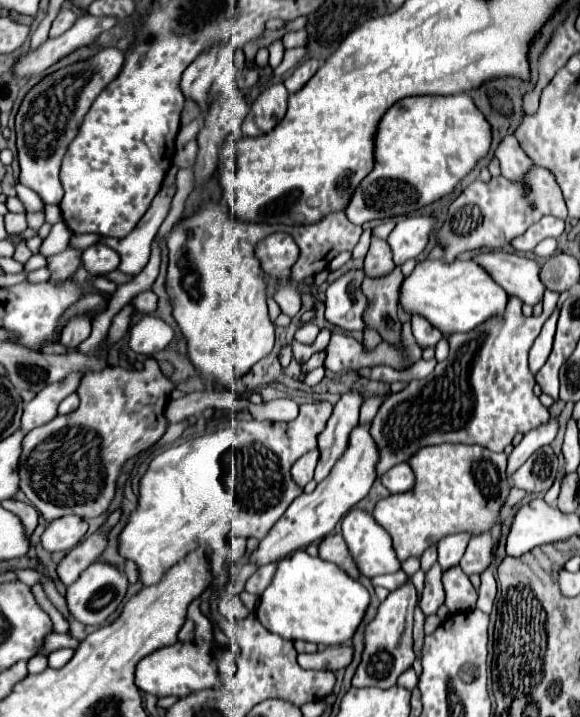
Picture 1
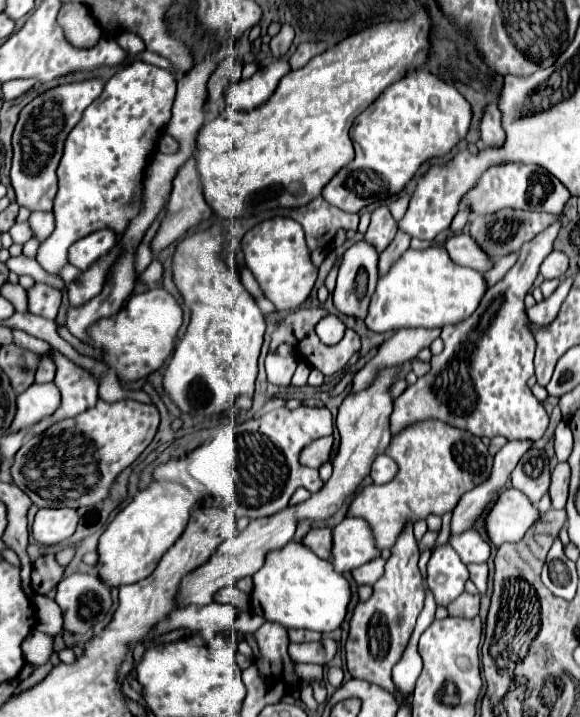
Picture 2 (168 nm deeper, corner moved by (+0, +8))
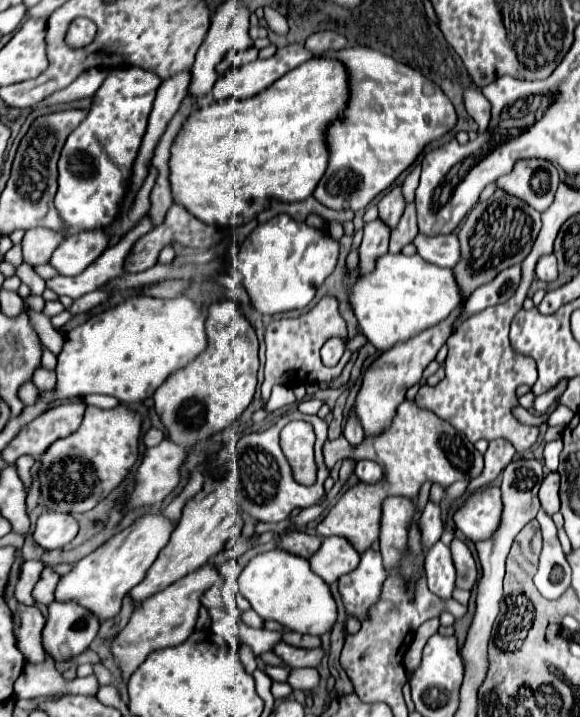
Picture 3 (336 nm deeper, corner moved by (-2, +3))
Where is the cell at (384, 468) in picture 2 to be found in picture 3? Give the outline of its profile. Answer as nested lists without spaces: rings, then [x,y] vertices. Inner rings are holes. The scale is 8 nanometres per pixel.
[[[358,460],[356,462],[356,476],[366,484],[376,484],[384,478],[382,468],[372,460]]]

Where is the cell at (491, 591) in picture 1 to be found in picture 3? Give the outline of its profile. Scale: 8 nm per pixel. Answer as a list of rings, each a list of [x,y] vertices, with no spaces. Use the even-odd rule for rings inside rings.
[[[454,540],[450,544],[450,550],[452,550],[454,566],[458,570],[456,586],[464,588],[464,590],[472,590],[476,580],[478,580],[478,566],[476,566],[476,560],[474,560],[472,552],[468,550],[468,546],[462,540]]]

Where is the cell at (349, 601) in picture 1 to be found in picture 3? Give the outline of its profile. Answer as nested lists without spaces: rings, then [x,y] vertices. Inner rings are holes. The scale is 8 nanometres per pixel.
[[[276,548],[270,552],[256,554],[254,558],[244,556],[240,564],[226,562],[220,572],[224,576],[226,586],[230,586],[230,572],[240,572],[238,588],[262,620],[278,620],[288,630],[300,634],[314,634],[314,636],[322,636],[330,632],[332,626],[336,624],[338,606],[330,592],[330,586],[322,582],[318,576],[314,576],[314,572],[310,572],[310,562],[306,558]],[[246,560],[250,562],[246,564]]]

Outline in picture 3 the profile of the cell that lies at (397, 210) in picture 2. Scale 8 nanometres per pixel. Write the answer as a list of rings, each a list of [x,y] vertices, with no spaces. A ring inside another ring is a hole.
[[[416,162],[416,164],[412,166],[412,170],[410,170],[410,174],[406,176],[404,184],[402,184],[402,196],[404,196],[404,202],[406,202],[406,204],[414,202],[414,190],[416,190],[416,186],[418,186],[418,178],[420,178],[420,166],[418,166],[418,162]]]

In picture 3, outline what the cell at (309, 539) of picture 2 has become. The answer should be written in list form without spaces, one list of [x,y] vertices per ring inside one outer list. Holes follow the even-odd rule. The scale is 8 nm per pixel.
[[[290,532],[286,536],[282,536],[280,540],[280,548],[296,554],[296,556],[302,556],[302,558],[310,558],[314,556],[314,552],[320,548],[322,544],[322,538],[318,534],[310,536],[306,532]]]

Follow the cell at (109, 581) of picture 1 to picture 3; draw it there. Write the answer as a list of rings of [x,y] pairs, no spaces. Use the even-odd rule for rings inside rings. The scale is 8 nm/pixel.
[[[54,600],[48,606],[48,618],[42,632],[42,644],[54,660],[66,660],[84,652],[96,638],[100,620],[82,606]]]

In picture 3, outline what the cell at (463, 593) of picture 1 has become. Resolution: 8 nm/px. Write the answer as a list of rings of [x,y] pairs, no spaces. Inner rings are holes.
[[[436,542],[424,560],[426,576],[428,576],[428,588],[442,600],[452,598],[452,592],[456,588],[456,568],[454,560],[450,556],[450,548],[442,542]]]

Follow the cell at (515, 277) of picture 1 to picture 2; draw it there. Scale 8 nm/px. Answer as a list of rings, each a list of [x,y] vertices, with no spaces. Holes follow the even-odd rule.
[[[454,233],[452,237],[448,237],[444,241],[444,249],[448,251],[450,259],[456,265],[464,265],[464,267],[476,269],[480,273],[484,273],[494,263],[492,259],[488,259],[488,255],[484,257],[484,253],[480,253],[480,247],[476,247],[476,243],[472,243],[472,237],[468,233]]]

